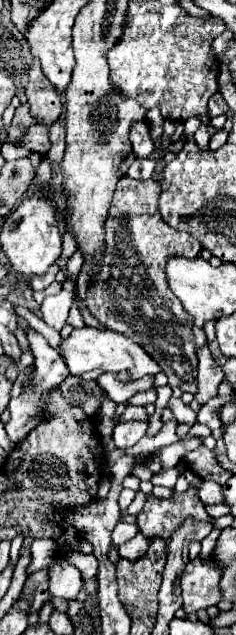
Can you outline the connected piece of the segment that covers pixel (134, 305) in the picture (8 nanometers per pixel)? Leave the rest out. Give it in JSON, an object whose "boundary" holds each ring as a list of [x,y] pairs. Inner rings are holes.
{"boundary":[[[128,176],[120,178],[112,206],[108,212],[108,222],[106,222],[106,236],[104,236],[104,262],[98,272],[98,276],[92,278],[88,284],[86,292],[86,308],[90,314],[106,328],[124,332],[128,338],[138,342],[140,346],[146,348],[146,352],[160,364],[162,372],[168,376],[168,384],[172,388],[180,388],[182,392],[196,394],[196,368],[198,368],[198,358],[196,358],[196,342],[192,334],[192,316],[180,306],[180,300],[172,294],[168,280],[164,278],[164,262],[172,256],[184,256],[192,258],[198,256],[202,250],[202,244],[192,238],[190,234],[184,234],[180,230],[170,228],[162,218],[158,210],[158,196],[160,188],[154,180],[132,180]]]}

